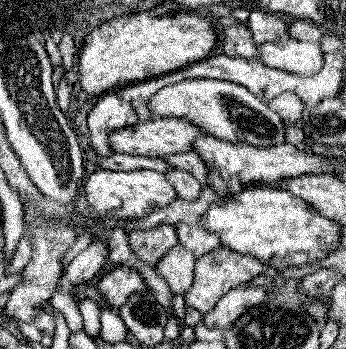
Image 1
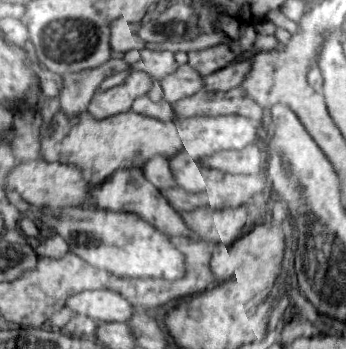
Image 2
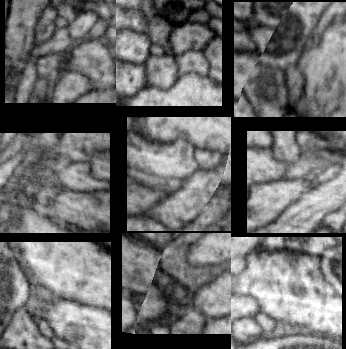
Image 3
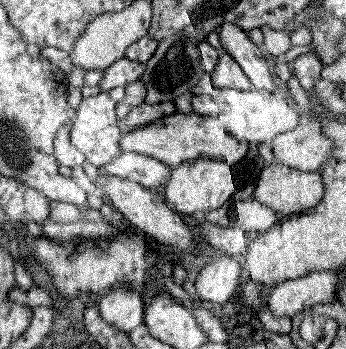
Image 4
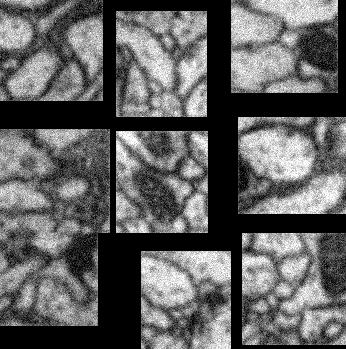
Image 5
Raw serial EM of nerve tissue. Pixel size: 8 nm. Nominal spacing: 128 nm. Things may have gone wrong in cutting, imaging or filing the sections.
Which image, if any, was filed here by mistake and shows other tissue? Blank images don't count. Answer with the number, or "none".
none

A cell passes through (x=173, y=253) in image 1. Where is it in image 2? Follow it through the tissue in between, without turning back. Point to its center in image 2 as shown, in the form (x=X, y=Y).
(x=158, y=64)

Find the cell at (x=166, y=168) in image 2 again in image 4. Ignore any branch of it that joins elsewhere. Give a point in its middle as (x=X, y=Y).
(x=136, y=167)

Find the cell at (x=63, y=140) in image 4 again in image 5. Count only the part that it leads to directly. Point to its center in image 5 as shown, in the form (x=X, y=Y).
(x=291, y=269)

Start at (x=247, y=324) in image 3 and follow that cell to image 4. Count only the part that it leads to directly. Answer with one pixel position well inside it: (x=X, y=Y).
(x=121, y=308)

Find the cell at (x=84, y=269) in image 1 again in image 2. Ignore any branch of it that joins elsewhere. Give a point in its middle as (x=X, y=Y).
(x=223, y=80)

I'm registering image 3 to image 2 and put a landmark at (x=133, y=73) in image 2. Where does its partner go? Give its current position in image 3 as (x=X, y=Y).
(x=211, y=27)

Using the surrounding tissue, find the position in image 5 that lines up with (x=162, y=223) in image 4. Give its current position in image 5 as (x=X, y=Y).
(x=318, y=194)

